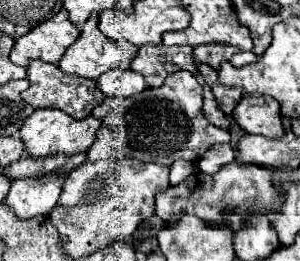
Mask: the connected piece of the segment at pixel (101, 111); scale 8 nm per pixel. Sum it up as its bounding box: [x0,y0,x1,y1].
[87,71,229,165]

